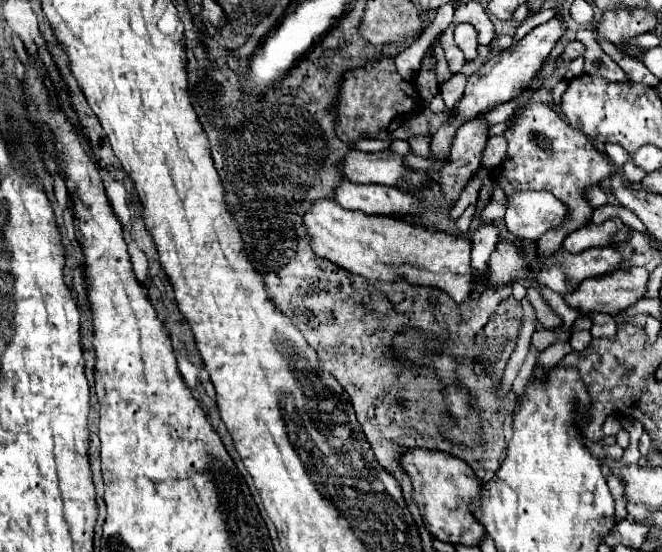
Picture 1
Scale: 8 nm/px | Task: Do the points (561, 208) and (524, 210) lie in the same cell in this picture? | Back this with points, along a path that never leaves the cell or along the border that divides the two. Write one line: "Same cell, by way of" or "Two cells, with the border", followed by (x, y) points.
Same cell, by way of (536, 206)

